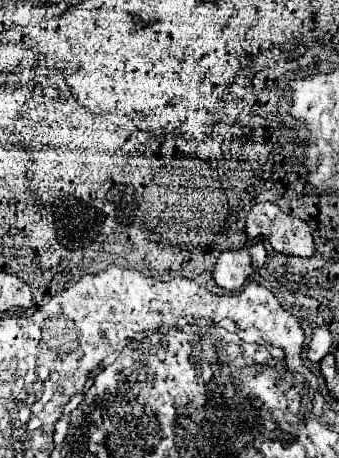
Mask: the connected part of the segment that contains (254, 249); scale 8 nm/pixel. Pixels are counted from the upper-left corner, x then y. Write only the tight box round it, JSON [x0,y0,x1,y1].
[212,243,266,291]

